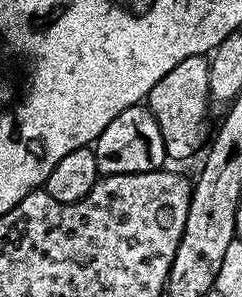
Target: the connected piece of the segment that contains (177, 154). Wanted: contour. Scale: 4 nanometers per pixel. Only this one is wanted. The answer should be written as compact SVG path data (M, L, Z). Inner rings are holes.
M205 56L183 58L175 70L163 74L163 78L155 82L148 94L147 106L153 111L155 122L159 122L159 134L163 134L165 155L170 161L189 160L197 151L200 153L210 131L208 59Z

